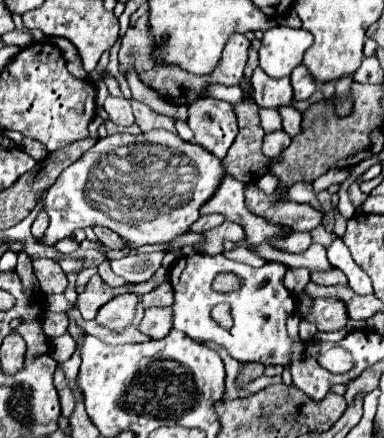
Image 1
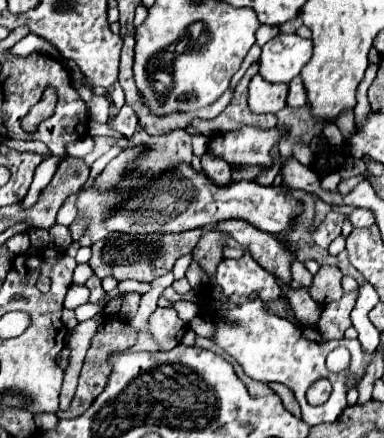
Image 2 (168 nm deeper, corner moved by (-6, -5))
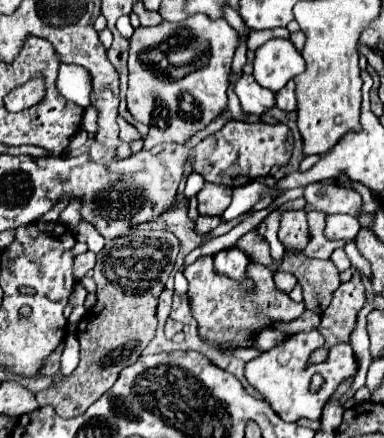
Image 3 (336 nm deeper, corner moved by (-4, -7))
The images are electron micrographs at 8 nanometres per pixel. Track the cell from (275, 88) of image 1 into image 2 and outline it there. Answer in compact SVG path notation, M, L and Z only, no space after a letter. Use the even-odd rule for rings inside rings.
M260 74L250 80L248 86L248 106L254 114L276 114L286 106L288 96L286 84L270 84Z

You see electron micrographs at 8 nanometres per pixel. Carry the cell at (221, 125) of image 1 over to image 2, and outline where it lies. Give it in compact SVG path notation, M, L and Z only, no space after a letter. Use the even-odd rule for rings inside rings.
M210 154L202 156L202 170L208 180L212 180L216 186L228 186L232 182L232 168L226 162L220 162L220 158L212 158Z

